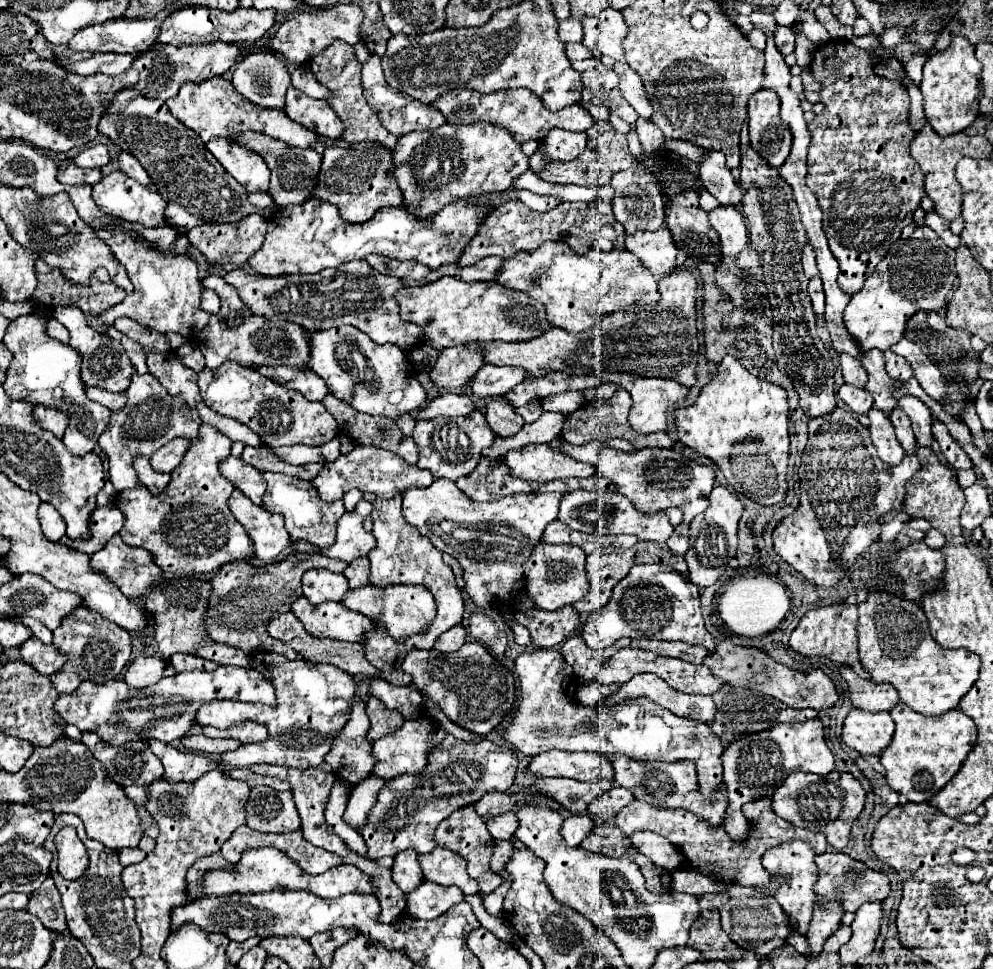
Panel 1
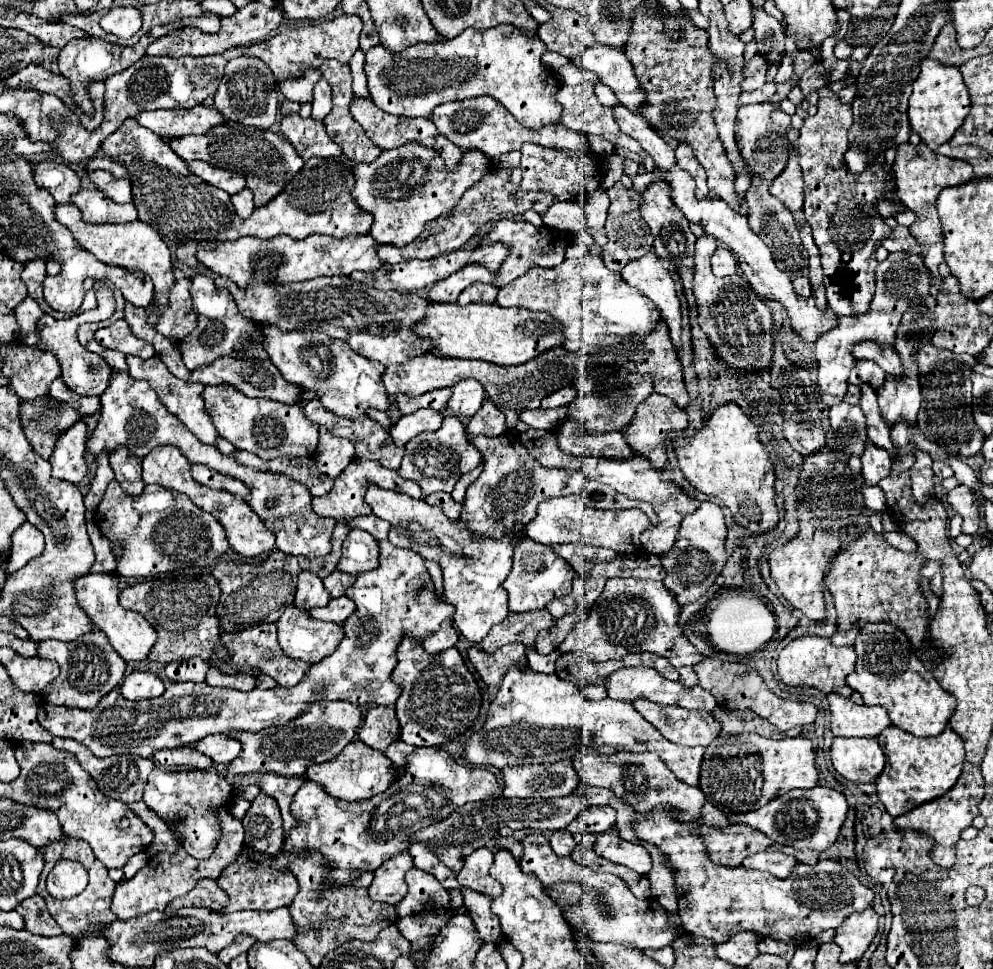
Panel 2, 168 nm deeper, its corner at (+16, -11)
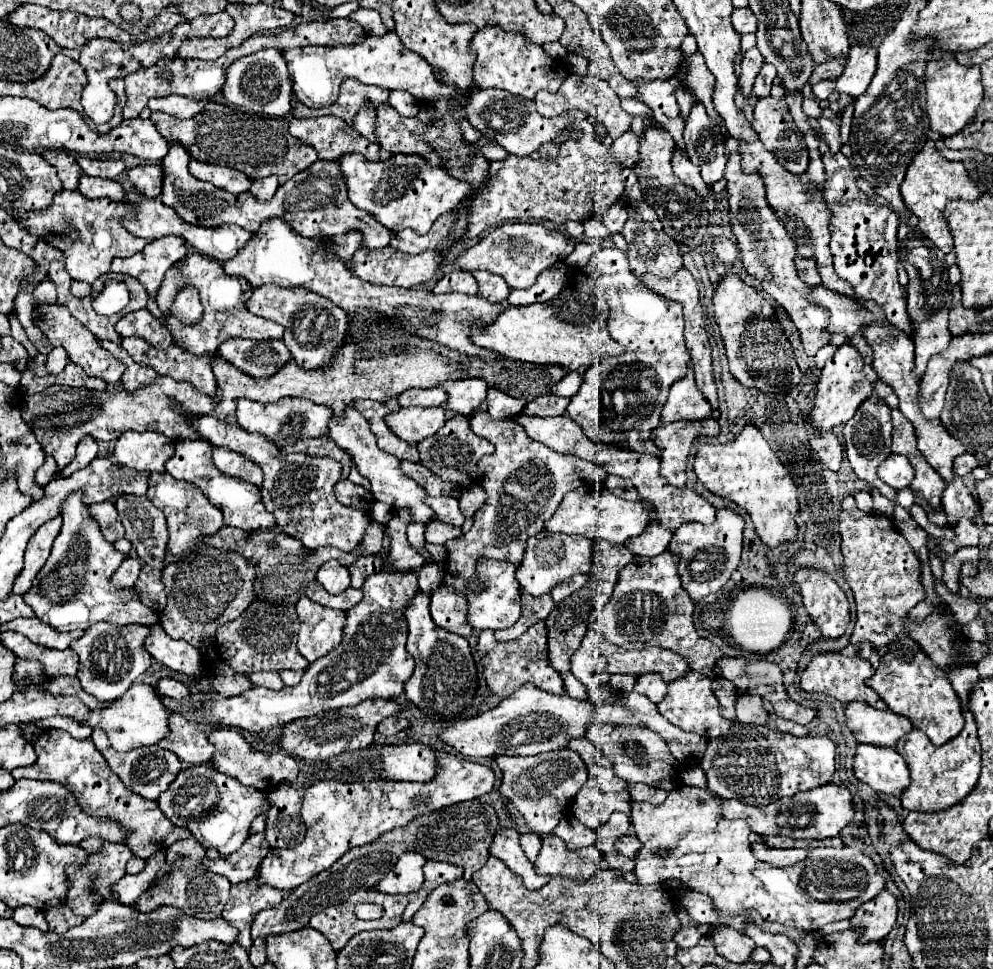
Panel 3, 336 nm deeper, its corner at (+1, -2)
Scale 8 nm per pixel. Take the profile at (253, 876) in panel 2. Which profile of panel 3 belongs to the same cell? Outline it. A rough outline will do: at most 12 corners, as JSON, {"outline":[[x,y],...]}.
{"outline":[[259,882],[231,884],[223,920],[239,930],[235,942],[249,950],[253,916],[281,904],[293,890]]}

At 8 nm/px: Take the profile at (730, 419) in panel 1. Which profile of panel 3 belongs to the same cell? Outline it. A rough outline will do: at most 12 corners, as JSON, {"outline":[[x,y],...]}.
{"outline":[[755,424],[699,444],[695,474],[765,544],[795,540],[795,482]]}

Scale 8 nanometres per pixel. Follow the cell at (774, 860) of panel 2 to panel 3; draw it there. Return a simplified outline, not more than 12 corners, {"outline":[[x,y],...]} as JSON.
{"outline":[[751,834],[751,848],[771,866],[791,866],[807,858],[805,848],[775,850]]}

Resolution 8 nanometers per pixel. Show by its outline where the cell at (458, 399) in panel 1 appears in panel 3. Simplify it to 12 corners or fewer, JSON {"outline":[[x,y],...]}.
{"outline":[[401,408],[389,428],[409,444],[435,434],[445,408]]}

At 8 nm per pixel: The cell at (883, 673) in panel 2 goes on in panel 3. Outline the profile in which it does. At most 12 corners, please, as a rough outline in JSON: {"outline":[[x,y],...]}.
{"outline":[[909,634],[867,680],[933,744],[965,724],[949,678]]}

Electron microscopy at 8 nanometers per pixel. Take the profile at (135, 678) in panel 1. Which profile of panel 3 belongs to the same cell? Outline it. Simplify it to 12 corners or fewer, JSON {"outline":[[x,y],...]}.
{"outline":[[169,676],[157,682],[157,690],[181,702],[187,686]]}

